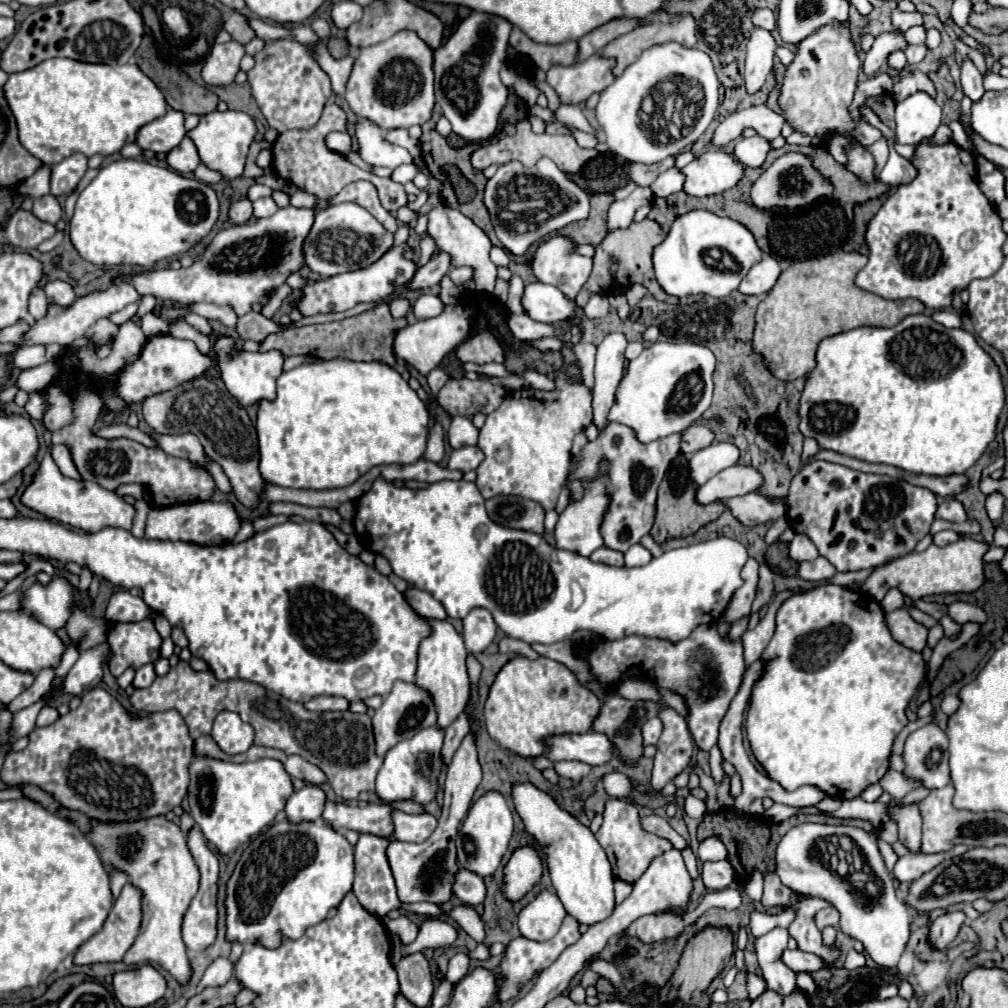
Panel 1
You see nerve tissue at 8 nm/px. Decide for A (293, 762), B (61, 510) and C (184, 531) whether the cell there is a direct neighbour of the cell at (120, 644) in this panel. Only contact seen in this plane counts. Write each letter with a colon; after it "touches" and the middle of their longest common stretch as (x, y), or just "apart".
A: apart
B: apart
C: apart

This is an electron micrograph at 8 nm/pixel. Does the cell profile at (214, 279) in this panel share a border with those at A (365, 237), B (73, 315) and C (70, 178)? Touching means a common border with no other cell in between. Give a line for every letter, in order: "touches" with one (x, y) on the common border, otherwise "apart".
A: touches (305, 238)
B: touches (131, 285)
C: apart

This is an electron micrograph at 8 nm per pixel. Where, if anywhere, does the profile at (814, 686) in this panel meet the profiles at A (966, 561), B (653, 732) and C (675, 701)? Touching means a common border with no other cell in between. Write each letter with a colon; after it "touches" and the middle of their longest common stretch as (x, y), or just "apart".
A: touches (870, 595)
B: apart
C: apart

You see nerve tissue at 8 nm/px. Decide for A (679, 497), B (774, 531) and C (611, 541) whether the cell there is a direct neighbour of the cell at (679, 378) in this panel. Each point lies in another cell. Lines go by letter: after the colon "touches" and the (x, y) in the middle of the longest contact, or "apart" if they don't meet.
A: apart
B: apart
C: touches (638, 439)

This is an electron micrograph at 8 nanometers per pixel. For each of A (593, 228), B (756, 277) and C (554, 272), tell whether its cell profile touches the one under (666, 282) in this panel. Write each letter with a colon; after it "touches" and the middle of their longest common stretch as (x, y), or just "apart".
A: apart
B: touches (749, 270)
C: apart

